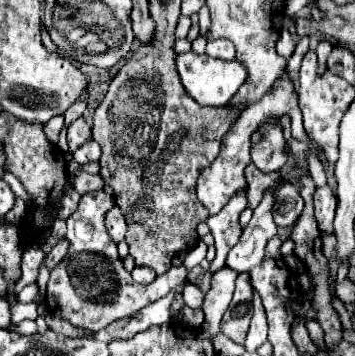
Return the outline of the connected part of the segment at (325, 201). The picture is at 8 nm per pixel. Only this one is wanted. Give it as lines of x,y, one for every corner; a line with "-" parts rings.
329,186
315,190
315,218
319,222
321,232
333,230
333,216
337,208
337,198

